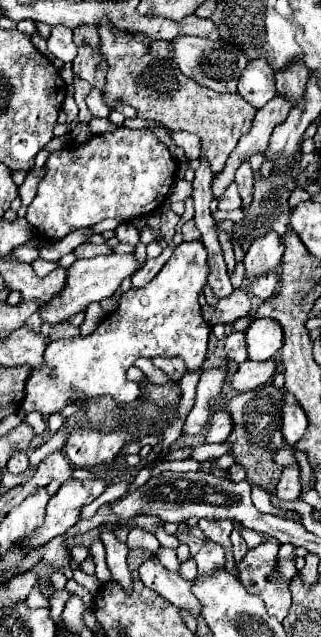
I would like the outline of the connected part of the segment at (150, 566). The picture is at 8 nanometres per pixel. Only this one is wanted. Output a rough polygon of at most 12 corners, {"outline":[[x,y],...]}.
{"outline":[[153,555],[137,569],[149,589],[199,615],[189,581]]}

